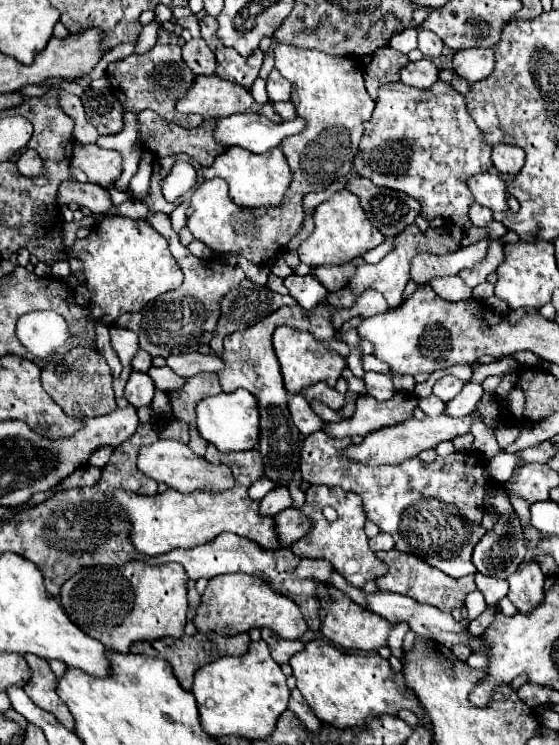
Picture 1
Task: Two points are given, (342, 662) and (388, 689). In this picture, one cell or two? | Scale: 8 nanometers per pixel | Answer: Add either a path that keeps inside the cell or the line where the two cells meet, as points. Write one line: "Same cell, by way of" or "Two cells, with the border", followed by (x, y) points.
Same cell, by way of (359, 673)

